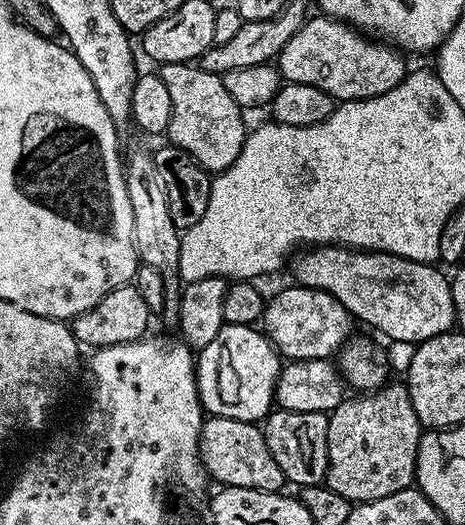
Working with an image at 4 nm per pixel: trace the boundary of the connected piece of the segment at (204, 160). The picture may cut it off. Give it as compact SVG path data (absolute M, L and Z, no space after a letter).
M190 62L163 64L158 70L162 84L170 92L172 115L166 131L169 143L182 148L202 169L219 172L230 168L244 147L246 129L241 107L226 92L223 77L206 72L200 65Z

